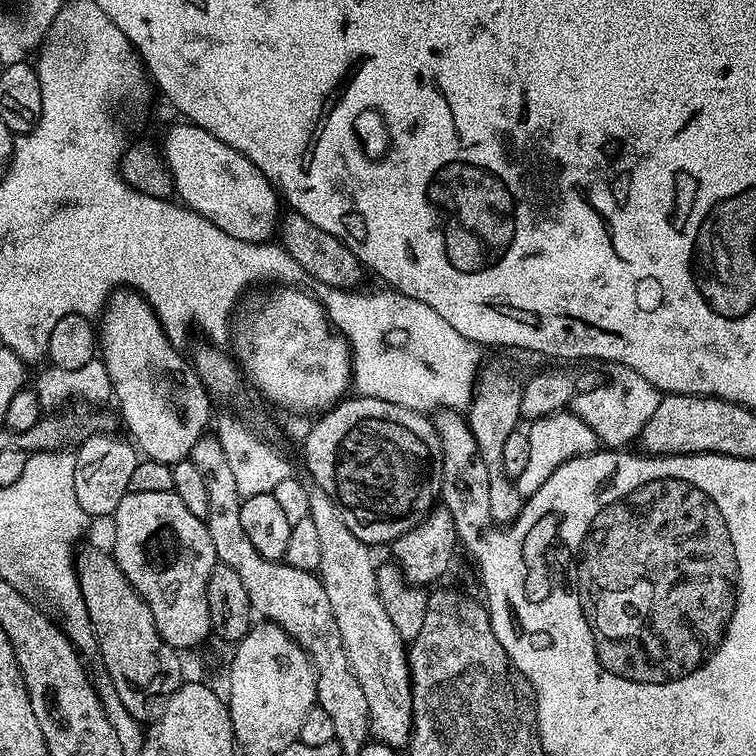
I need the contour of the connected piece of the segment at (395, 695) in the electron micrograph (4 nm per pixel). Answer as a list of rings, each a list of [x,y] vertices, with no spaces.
[[[314,482],[308,484],[310,494],[310,518],[314,518],[314,526],[319,535],[322,562],[318,575],[326,590],[326,598],[330,598],[330,606],[334,610],[334,622],[338,622],[338,634],[342,634],[342,646],[346,646],[346,658],[350,658],[350,670],[354,670],[354,678],[358,678],[358,686],[362,686],[362,694],[366,694],[368,707],[368,723],[373,737],[381,744],[388,744],[397,750],[403,749],[412,738],[412,670],[408,661],[409,649],[406,641],[394,630],[394,622],[390,622],[390,614],[386,614],[386,606],[378,594],[376,585],[377,561],[372,561],[373,549],[364,544],[354,534],[350,534],[350,526],[342,518],[342,510]]]

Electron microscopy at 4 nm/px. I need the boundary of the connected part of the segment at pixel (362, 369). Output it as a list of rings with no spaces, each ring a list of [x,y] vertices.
[[[324,286],[319,291],[318,299],[324,305],[329,322],[347,340],[352,350],[351,387],[356,388],[359,395],[382,398],[386,402],[394,402],[403,408],[425,414],[433,410],[464,410],[471,404],[474,389],[470,382],[477,382],[478,372],[470,372],[464,366],[464,354],[454,348],[458,342],[458,330],[454,330],[454,326],[450,326],[442,314],[434,314],[426,302],[418,302],[418,298],[410,298],[395,290],[360,292]]]

